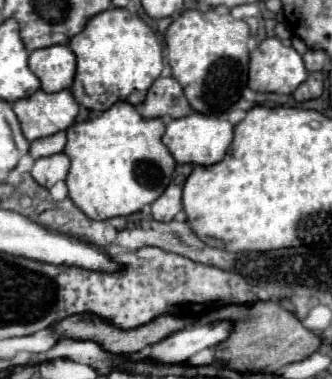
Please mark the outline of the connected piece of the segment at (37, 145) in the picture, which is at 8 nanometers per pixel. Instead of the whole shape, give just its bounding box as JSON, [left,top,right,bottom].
[30,132,66,160]

